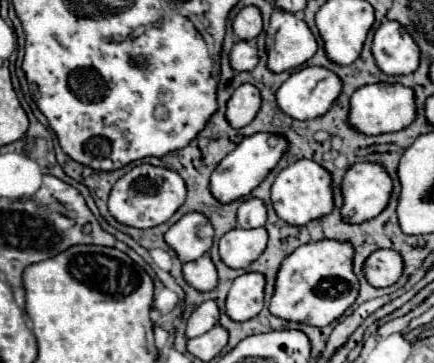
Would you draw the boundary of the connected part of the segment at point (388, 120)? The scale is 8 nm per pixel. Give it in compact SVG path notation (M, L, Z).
M368 84L358 88L350 98L350 124L364 134L384 134L404 130L416 120L416 94L404 84Z

